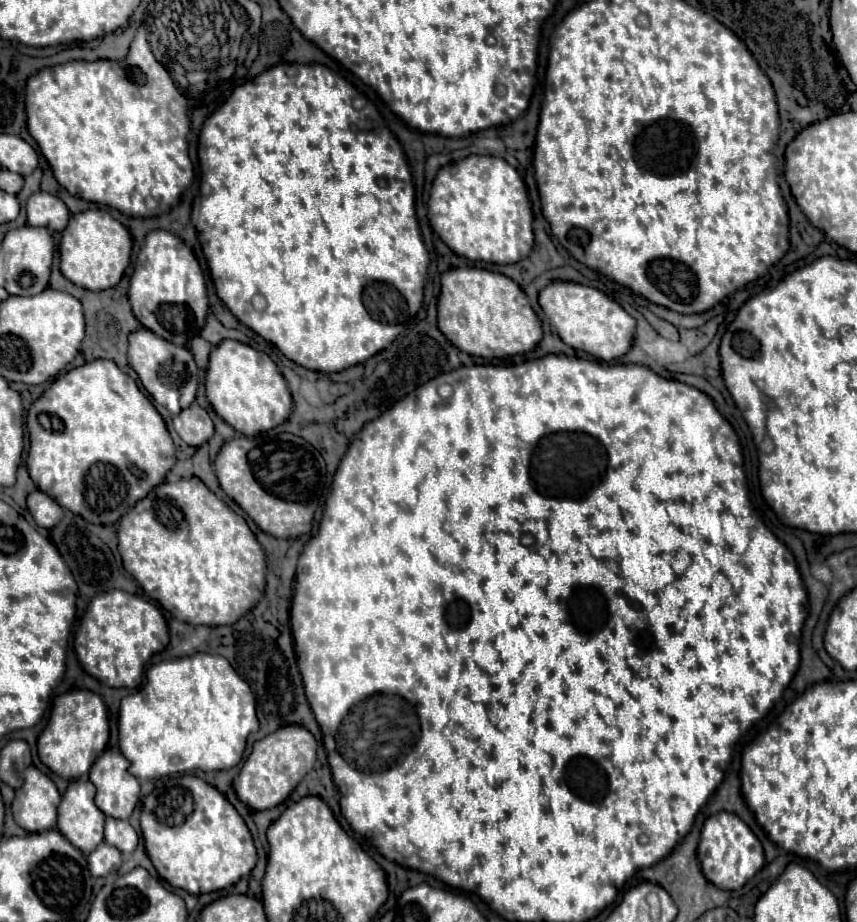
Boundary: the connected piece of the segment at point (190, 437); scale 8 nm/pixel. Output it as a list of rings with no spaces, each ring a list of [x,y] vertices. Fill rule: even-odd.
[[[196,402],[190,408],[182,410],[178,416],[174,416],[172,422],[174,422],[174,430],[182,438],[182,442],[186,442],[188,446],[194,446],[194,448],[202,446],[214,434],[214,424],[212,424],[210,416]]]

